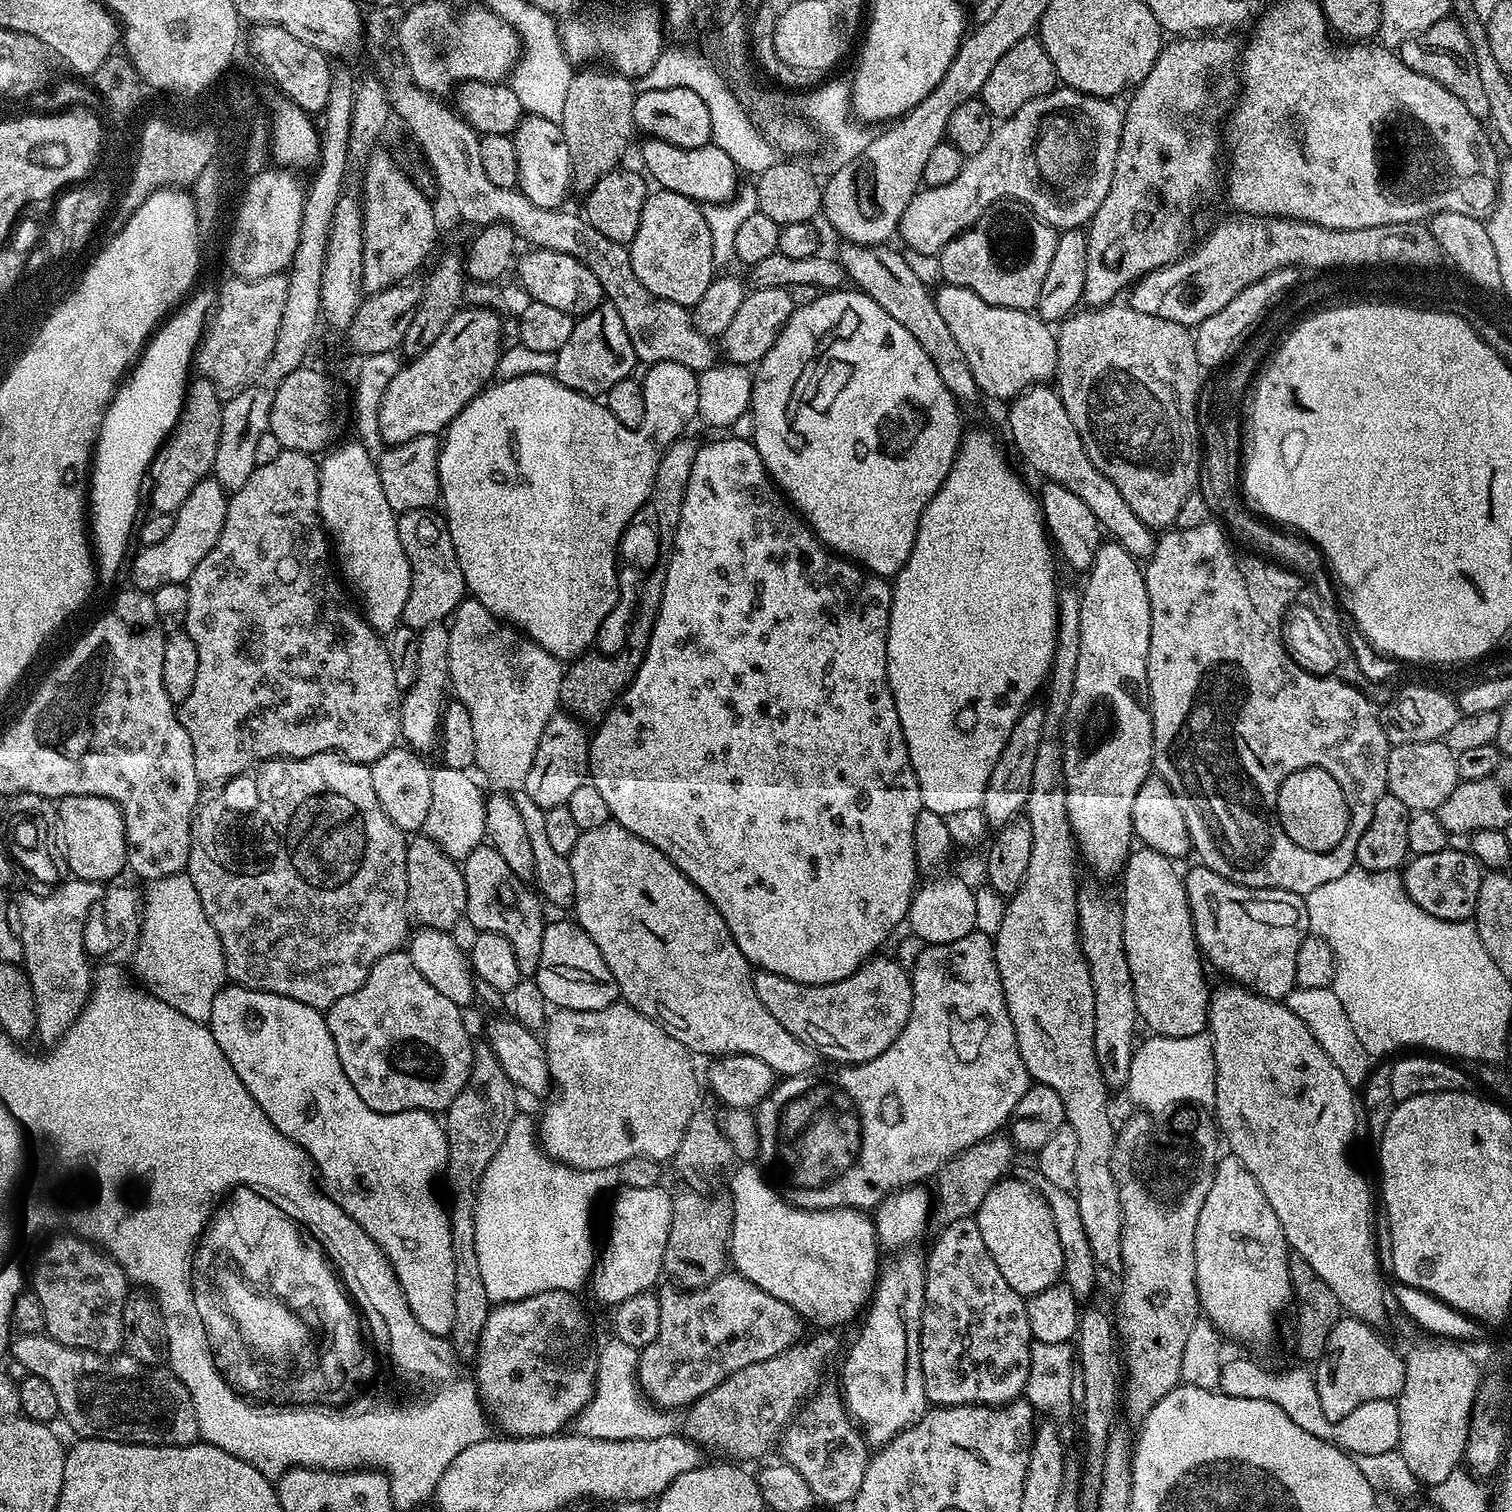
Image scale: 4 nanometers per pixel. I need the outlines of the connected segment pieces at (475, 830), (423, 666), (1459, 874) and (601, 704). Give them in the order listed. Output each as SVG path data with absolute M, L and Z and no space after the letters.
M444 765L435 767L431 778L431 802L421 833L430 837L452 860L463 862L482 845L486 836L484 792L466 770L453 770Z
M431 624L428 628L419 629L419 634L418 674L400 701L400 734L403 743L412 751L426 754L437 741L440 716L444 713L446 697L450 692L450 638L444 624Z
M1449 846L1438 850L1438 854L1412 856L1403 865L1402 875L1406 894L1410 894L1426 914L1443 920L1471 921L1475 917L1482 865L1471 851L1459 852L1455 846Z
M635 610L631 615L632 621L628 624L624 645L617 652L612 652L609 656L599 656L598 653L592 652L593 650L588 650L567 665L560 687L560 704L581 721L596 722L604 717L616 699L624 693L625 688L632 683L638 666L642 666L642 658L648 649L648 639L656 616L643 610Z

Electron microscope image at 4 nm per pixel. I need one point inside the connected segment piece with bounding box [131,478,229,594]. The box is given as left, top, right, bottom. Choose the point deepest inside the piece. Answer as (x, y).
(199, 520)

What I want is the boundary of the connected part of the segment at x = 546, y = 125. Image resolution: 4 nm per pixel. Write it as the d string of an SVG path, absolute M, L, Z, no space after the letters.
M525 115L511 138L518 153L518 191L526 194L526 198L530 198L530 202L539 208L563 209L564 199L568 192L573 191L573 187L570 149L566 146L566 138L559 124L546 118Z

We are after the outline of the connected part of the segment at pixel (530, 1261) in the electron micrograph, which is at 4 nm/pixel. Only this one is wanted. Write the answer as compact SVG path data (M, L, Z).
M518 1114L513 1119L513 1124L506 1134L506 1140L502 1146L498 1147L498 1152L491 1158L490 1164L486 1166L479 1184L475 1188L476 1193L476 1217L474 1218L474 1246L477 1247L479 1269L482 1270L483 1285L489 1295L493 1305L514 1302L522 1298L530 1298L534 1294L542 1294L546 1290L562 1290L563 1292L575 1293L576 1288L580 1288L589 1283L590 1277L595 1269L598 1259L598 1244L592 1241L592 1203L596 1200L596 1195L603 1188L608 1188L613 1183L617 1183L618 1176L613 1169L599 1168L598 1170L586 1170L585 1168L571 1168L569 1164L562 1164L559 1160L553 1160L539 1143L538 1132L534 1127L534 1120L524 1114Z

